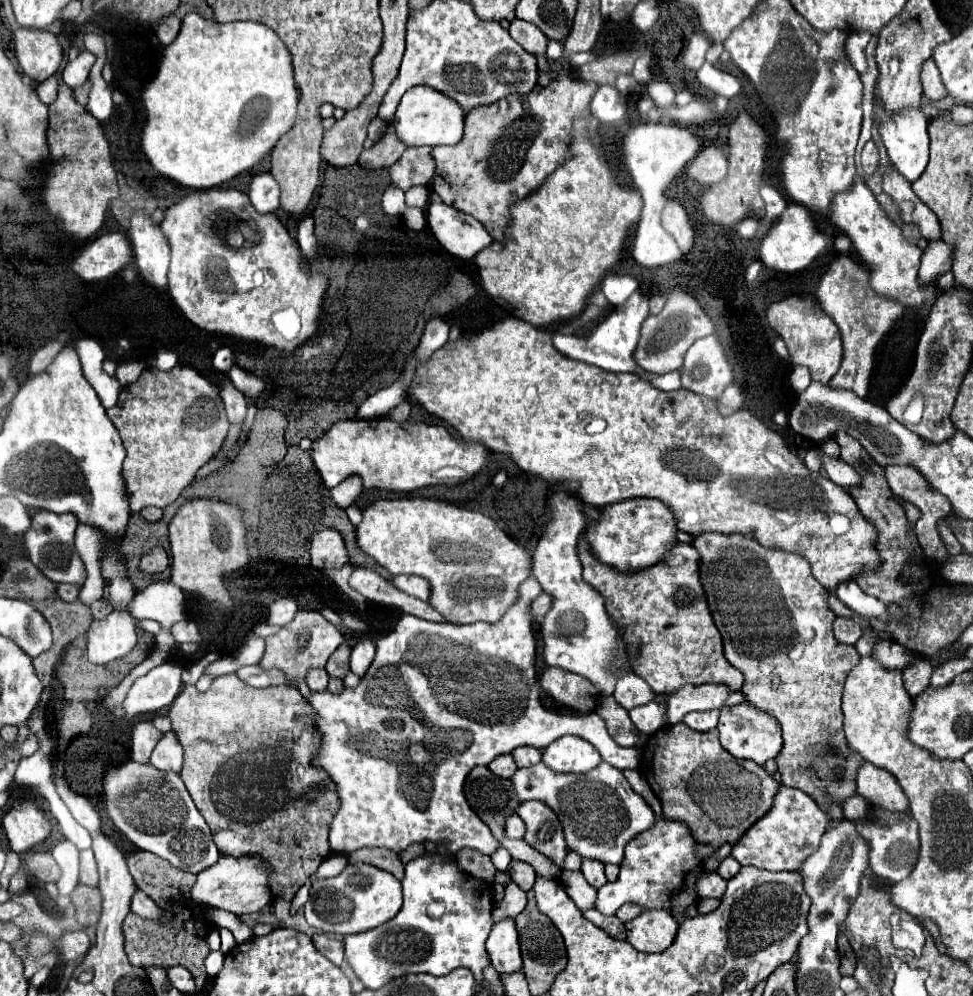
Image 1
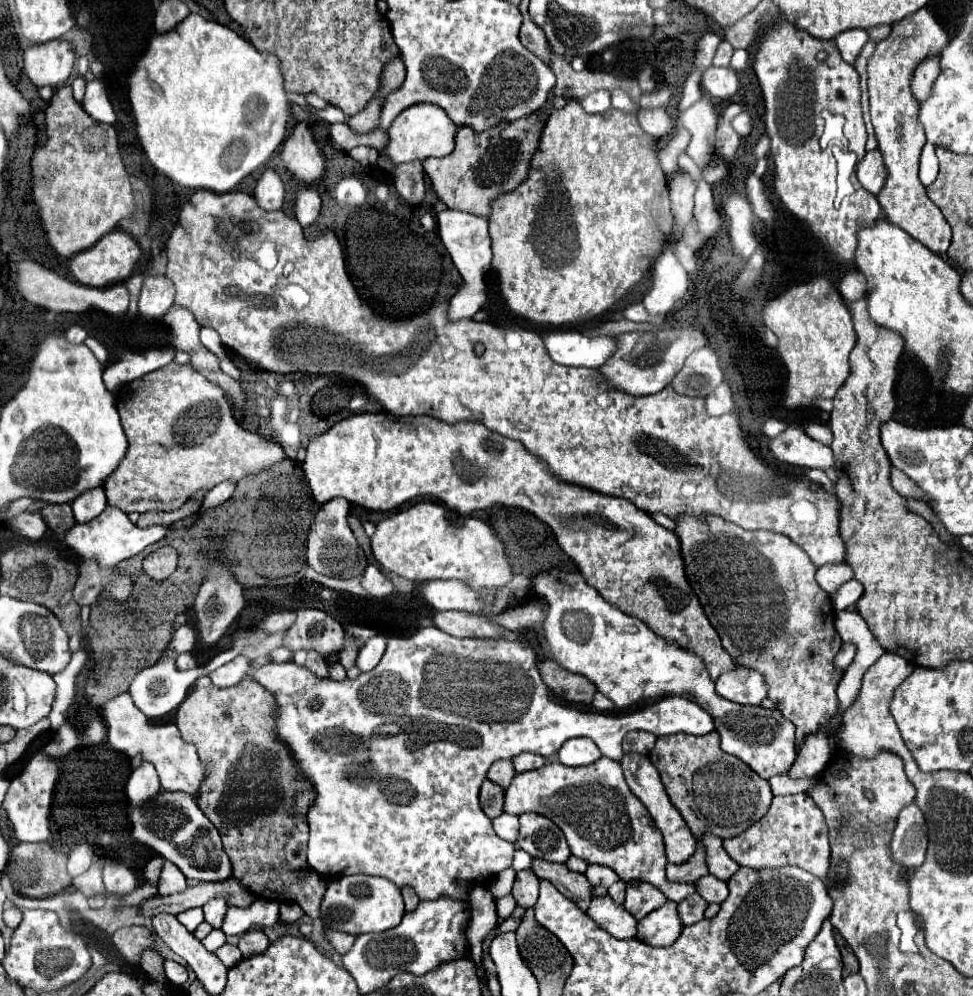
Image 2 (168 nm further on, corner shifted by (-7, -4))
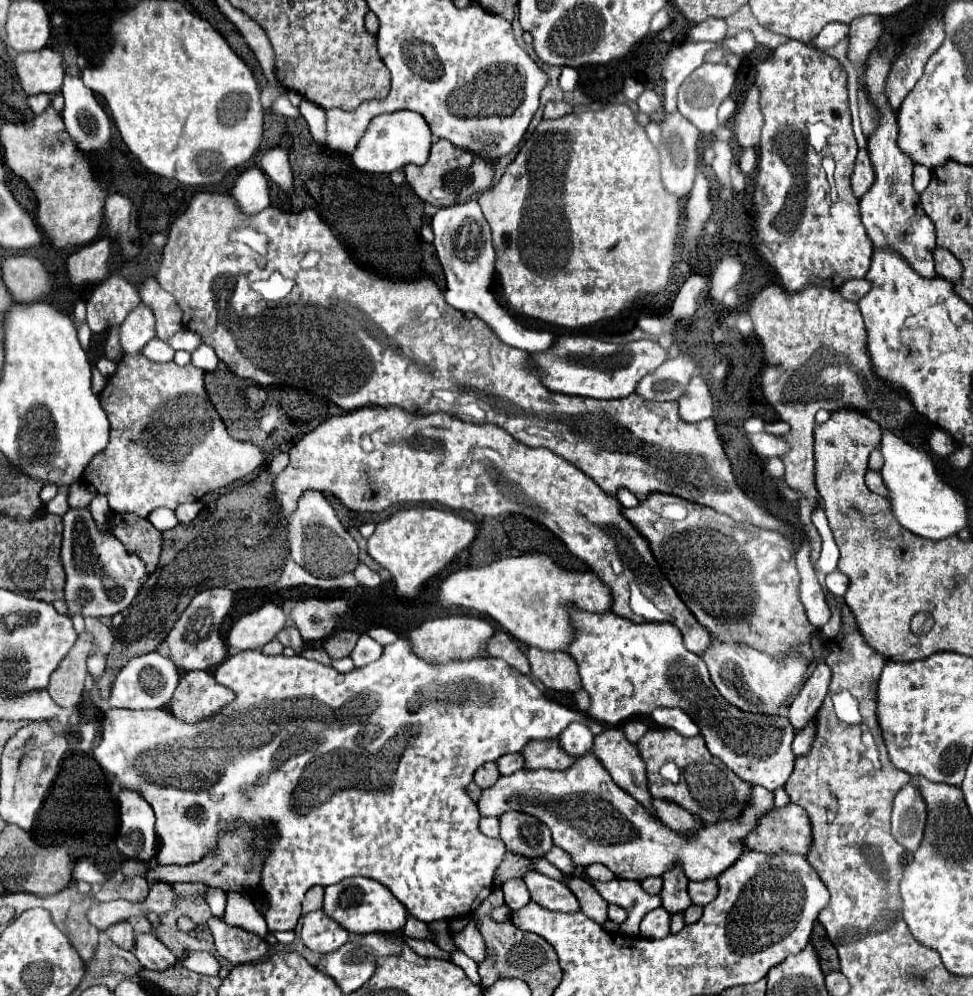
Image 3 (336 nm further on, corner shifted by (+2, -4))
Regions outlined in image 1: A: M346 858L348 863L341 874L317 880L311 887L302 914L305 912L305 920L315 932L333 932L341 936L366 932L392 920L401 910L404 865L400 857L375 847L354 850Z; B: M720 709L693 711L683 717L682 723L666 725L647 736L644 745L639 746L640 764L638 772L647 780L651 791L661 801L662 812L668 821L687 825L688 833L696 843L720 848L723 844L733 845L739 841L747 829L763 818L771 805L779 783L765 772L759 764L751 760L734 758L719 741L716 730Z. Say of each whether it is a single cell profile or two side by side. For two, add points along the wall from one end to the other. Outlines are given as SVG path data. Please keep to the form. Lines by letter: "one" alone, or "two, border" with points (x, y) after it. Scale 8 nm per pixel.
A: two, border (348, 863), (366, 862), (375, 865), (392, 873), (401, 881)
B: two, border (681, 723), (685, 723), (697, 731), (715, 728)

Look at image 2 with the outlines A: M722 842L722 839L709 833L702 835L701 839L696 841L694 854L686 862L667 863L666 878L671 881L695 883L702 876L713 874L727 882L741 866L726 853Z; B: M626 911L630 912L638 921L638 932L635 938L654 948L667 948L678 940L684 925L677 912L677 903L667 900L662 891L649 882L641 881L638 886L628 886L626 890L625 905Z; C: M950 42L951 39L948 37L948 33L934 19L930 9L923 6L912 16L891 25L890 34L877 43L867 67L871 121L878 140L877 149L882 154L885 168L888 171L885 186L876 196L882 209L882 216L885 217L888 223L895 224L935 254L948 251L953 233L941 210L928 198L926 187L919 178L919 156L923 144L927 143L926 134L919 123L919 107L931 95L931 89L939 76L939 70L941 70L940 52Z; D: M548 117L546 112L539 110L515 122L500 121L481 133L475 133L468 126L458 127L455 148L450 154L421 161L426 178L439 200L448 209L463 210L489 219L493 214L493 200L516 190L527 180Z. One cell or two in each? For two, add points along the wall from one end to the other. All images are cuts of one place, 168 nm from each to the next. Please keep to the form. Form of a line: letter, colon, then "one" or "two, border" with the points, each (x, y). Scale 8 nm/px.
A: two, border (701, 839), (700, 841), (705, 849), (705, 861), (709, 873)
B: two, border (667, 900), (652, 910), (638, 921)
C: two, border (938, 55), (932, 54), (924, 59), (915, 68), (910, 77), (910, 92), (920, 103)
D: one

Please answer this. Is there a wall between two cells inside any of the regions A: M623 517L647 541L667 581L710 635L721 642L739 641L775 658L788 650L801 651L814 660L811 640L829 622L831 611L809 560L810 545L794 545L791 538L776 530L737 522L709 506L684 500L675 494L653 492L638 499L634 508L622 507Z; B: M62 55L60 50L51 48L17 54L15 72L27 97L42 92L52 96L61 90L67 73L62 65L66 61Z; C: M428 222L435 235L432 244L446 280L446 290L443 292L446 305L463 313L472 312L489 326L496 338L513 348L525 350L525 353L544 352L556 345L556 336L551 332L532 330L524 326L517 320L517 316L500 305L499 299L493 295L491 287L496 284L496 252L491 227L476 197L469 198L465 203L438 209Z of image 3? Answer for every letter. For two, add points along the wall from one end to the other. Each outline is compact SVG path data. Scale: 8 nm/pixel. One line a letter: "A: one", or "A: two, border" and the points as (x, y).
A: two, border (797, 546), (795, 564), (800, 578), (798, 597), (809, 622), (819, 631)
B: one
C: one

